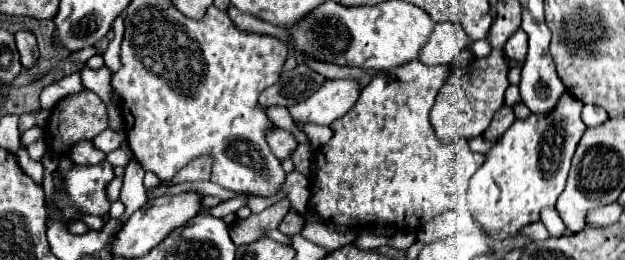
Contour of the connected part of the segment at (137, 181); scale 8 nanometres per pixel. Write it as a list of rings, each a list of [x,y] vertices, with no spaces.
[[[131,159],[125,167],[123,189],[121,189],[121,195],[119,195],[119,201],[125,205],[125,211],[119,217],[121,225],[131,217],[131,213],[135,213],[137,209],[141,209],[147,203],[147,193],[145,193],[145,187],[143,187],[143,175],[145,175],[143,167],[135,159]]]

